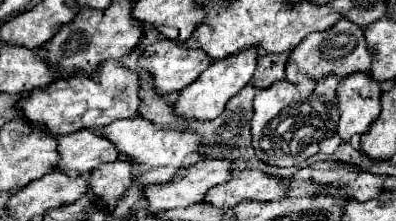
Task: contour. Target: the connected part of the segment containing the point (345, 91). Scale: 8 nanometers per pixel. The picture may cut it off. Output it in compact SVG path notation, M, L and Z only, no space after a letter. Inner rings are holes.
M350 74L338 86L340 122L336 134L348 142L354 134L366 134L380 114L380 82L370 74Z

